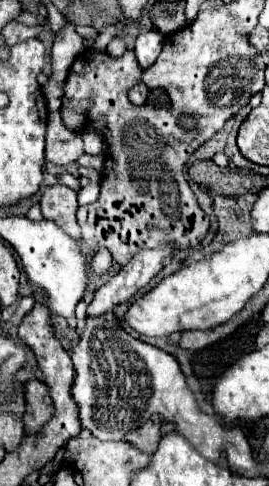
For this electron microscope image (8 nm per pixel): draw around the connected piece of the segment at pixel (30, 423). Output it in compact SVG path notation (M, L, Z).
M29 380L25 382L25 390L27 390L27 412L23 416L23 426L25 426L25 434L37 434L47 420L53 416L53 404L51 404L51 396L47 392L46 384L39 380Z

